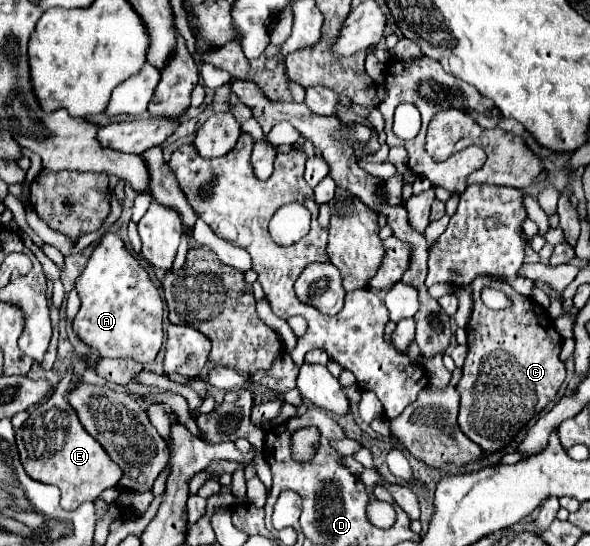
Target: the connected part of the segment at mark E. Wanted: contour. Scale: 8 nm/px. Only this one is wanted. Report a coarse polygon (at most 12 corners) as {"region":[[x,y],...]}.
{"region":[[72,375],[16,431],[24,471],[74,511],[122,469],[66,401]]}

